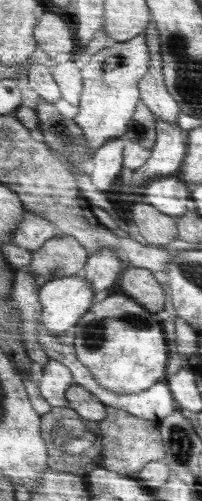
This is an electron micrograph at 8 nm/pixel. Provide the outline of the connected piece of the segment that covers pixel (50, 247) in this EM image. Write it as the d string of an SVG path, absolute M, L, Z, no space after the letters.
M62 234L61 236L54 236L46 240L44 245L34 252L32 262L27 267L39 279L42 287L47 281L80 273L87 261L88 251L86 247L74 236Z

